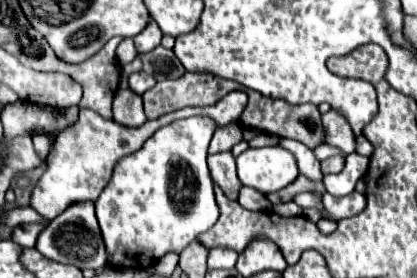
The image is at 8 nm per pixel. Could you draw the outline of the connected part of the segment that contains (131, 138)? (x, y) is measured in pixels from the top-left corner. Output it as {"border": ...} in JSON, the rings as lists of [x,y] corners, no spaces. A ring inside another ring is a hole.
{"border":[[[232,91],[220,103],[216,103],[212,107],[196,107],[196,109],[186,107],[186,109],[180,109],[176,113],[162,115],[160,119],[146,121],[142,127],[136,127],[136,129],[120,127],[112,119],[104,119],[104,117],[96,115],[94,111],[80,109],[80,119],[76,121],[76,125],[62,131],[56,137],[56,141],[48,153],[48,169],[32,189],[30,207],[34,207],[42,217],[54,219],[74,203],[84,203],[84,201],[96,203],[96,199],[100,197],[100,193],[104,191],[104,187],[112,179],[114,165],[122,157],[138,151],[144,145],[144,141],[148,137],[152,137],[160,127],[164,127],[176,119],[184,119],[184,117],[192,117],[192,115],[210,117],[216,123],[216,127],[224,127],[224,125],[236,121],[244,107],[246,107],[246,93],[244,91]]]}

